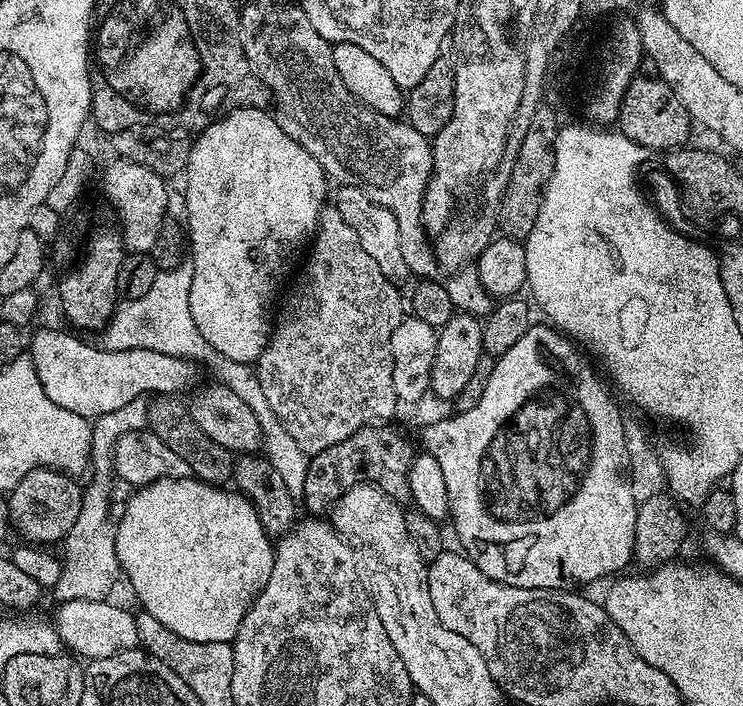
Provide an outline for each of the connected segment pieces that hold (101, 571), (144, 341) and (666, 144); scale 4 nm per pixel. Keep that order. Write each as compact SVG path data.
M143 399L130 402L123 412L111 412L102 418L104 428L93 427L92 430L92 458L90 472L93 472L92 481L84 488L82 498L82 510L78 510L78 519L74 526L63 537L64 552L68 557L63 557L62 572L68 576L93 576L100 580L100 588L108 592L115 582L116 576L121 575L118 554L116 553L116 526L114 512L112 516L112 504L108 499L112 496L112 480L114 481L112 467L112 455L114 446L120 436L128 432L140 432L147 425L148 410Z
M185 260L176 267L159 269L147 291L140 299L120 300L104 333L102 346L108 350L152 349L170 357L206 364L211 371L218 366L218 354L198 331L189 306L189 290L193 282L193 264Z
M637 74L620 103L618 117L618 131L630 142L645 150L651 148L664 148L673 150L683 148L689 143L688 135L694 129L692 115L678 102L678 94L670 90L668 83L662 79L646 78Z

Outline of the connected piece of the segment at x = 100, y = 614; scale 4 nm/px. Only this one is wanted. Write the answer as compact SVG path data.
M104 600L66 601L56 612L54 627L60 636L61 645L77 657L85 656L88 662L110 658L137 647L140 642L135 615L116 604L107 604Z

